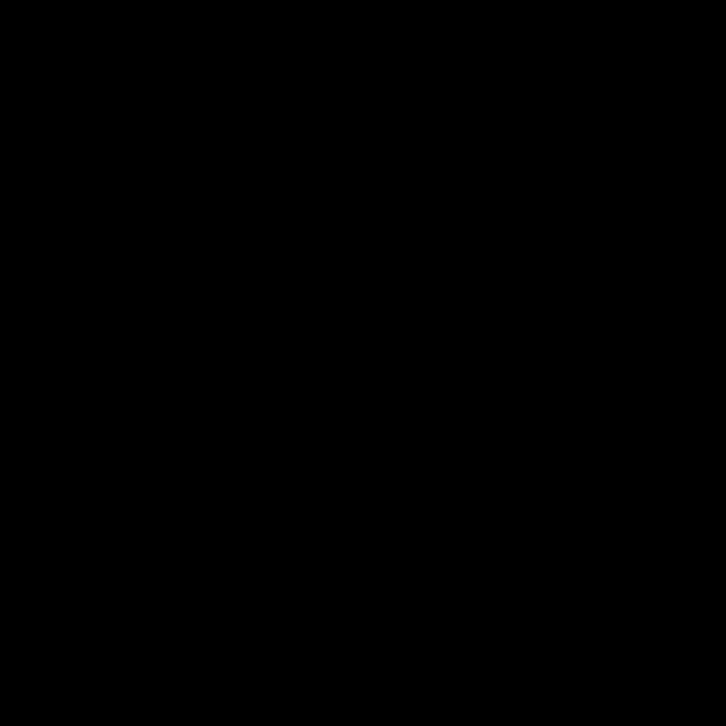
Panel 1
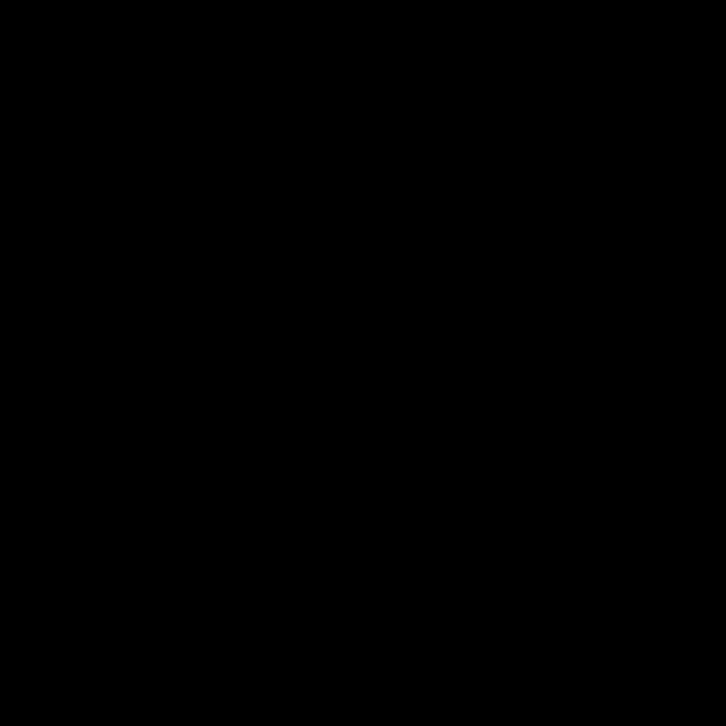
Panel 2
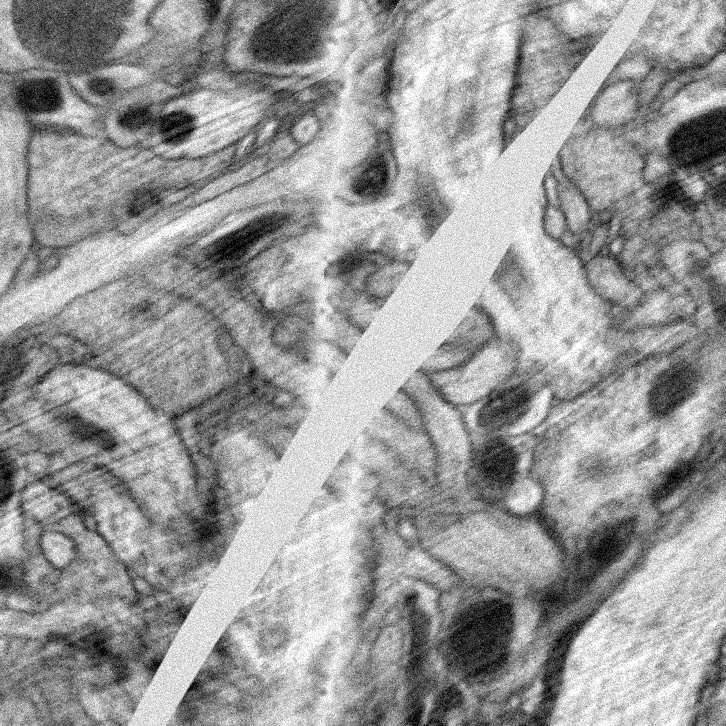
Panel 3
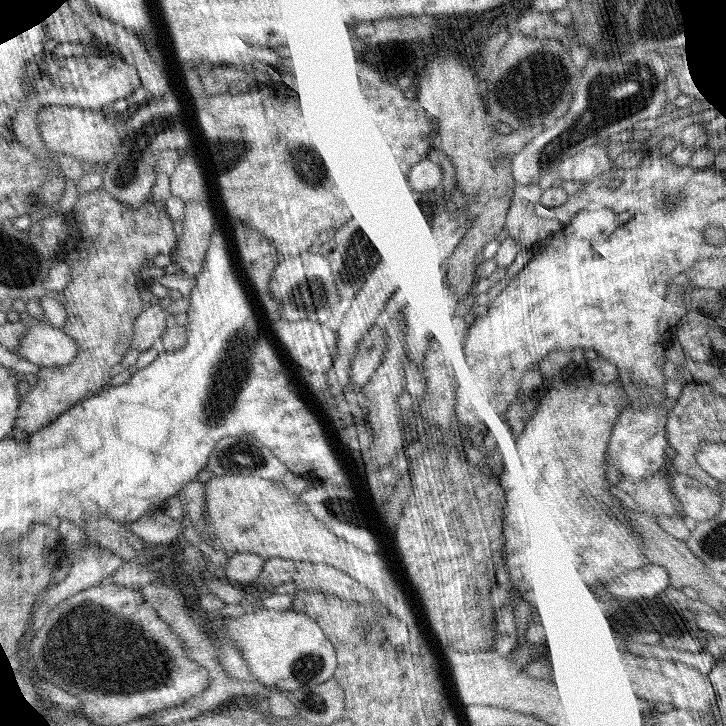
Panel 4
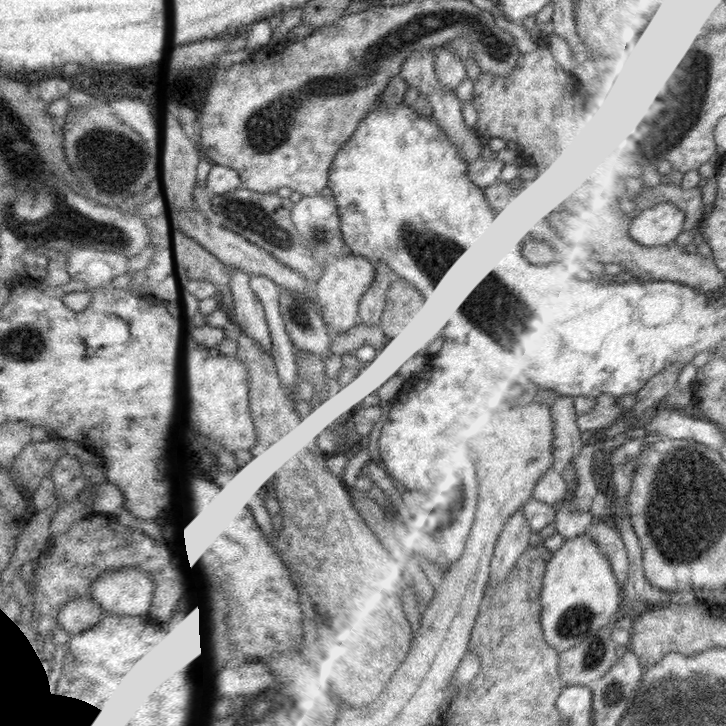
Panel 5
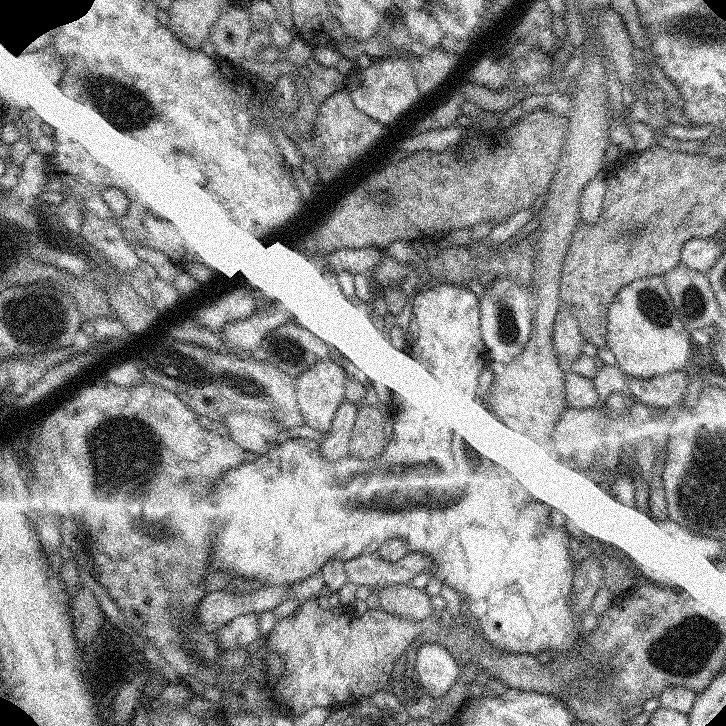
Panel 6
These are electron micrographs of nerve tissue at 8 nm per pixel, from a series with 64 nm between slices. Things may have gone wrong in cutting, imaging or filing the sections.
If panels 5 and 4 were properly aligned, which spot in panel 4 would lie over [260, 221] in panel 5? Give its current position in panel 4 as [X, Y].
[360, 251]

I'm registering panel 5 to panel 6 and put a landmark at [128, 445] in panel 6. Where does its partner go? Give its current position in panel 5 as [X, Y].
[268, 136]

